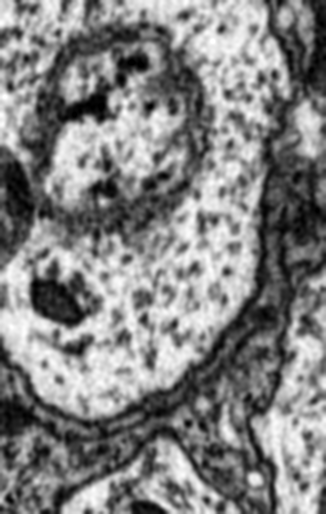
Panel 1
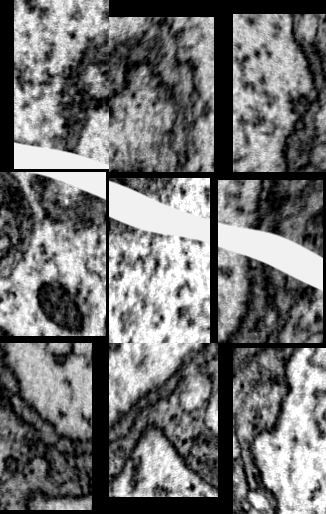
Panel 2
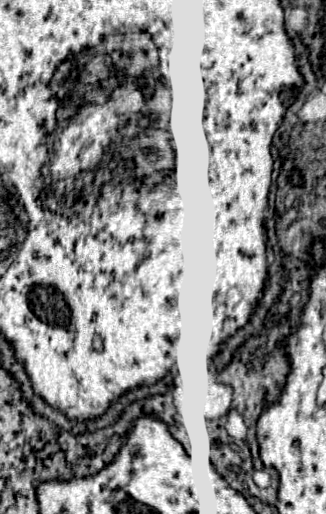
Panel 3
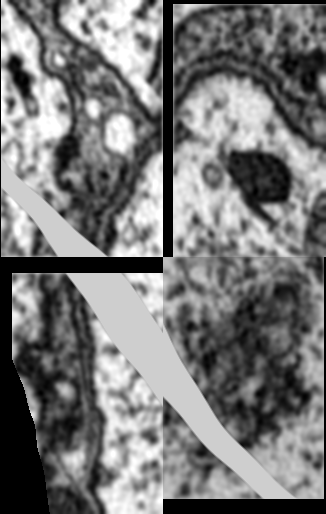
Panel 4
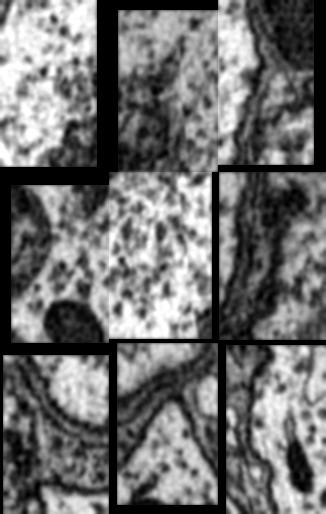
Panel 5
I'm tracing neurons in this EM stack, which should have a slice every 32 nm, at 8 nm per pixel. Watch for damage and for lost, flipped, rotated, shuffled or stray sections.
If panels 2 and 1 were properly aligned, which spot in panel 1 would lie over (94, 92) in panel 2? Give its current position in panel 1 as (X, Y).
(74, 98)

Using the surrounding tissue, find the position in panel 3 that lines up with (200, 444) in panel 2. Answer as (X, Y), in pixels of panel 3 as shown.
(224, 449)

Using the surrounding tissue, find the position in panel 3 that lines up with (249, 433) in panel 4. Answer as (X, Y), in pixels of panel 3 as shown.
(113, 50)

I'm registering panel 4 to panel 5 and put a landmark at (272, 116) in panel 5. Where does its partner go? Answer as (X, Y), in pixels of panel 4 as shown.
(78, 439)

